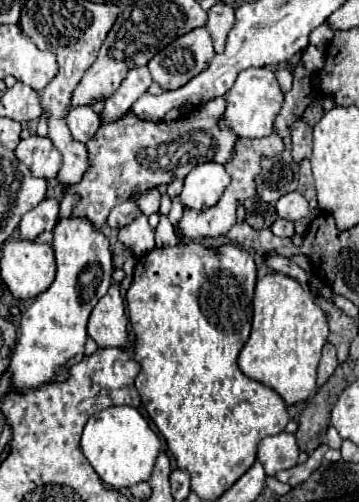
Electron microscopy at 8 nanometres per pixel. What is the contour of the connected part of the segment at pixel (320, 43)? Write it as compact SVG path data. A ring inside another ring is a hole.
M322 24L316 30L312 30L308 44L310 46L316 46L320 52L324 52L326 50L326 44L330 44L330 40L332 40L332 28L328 24Z

